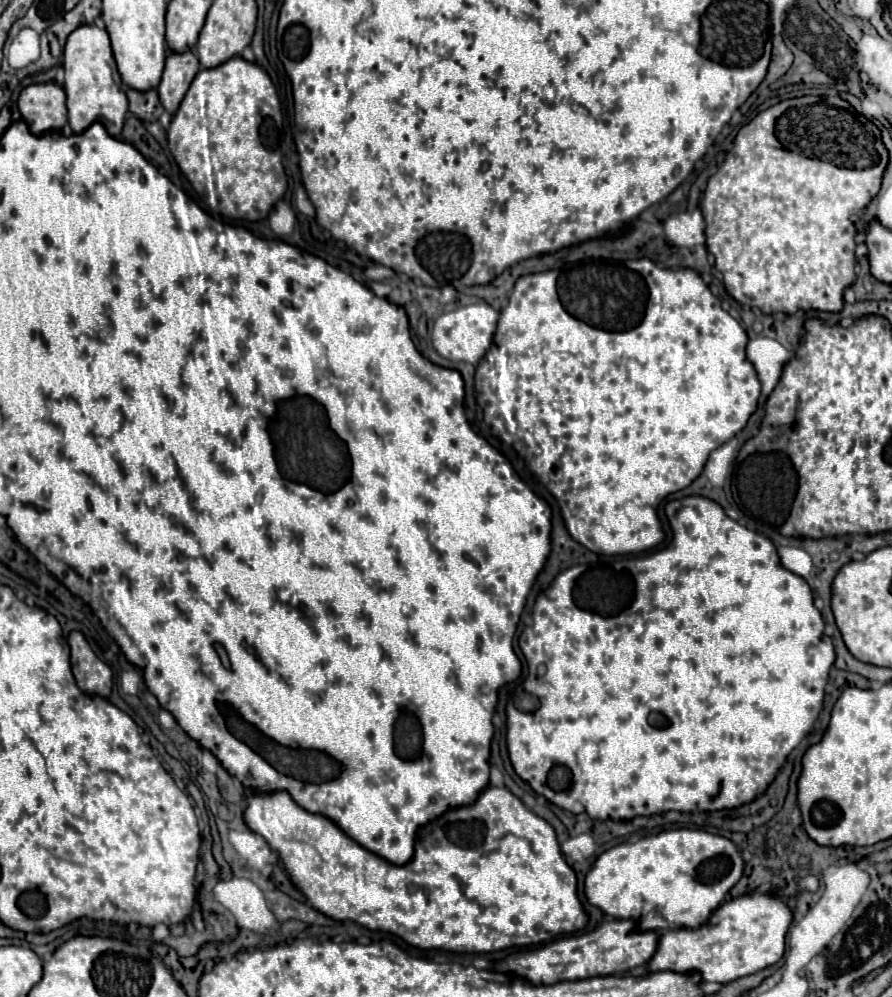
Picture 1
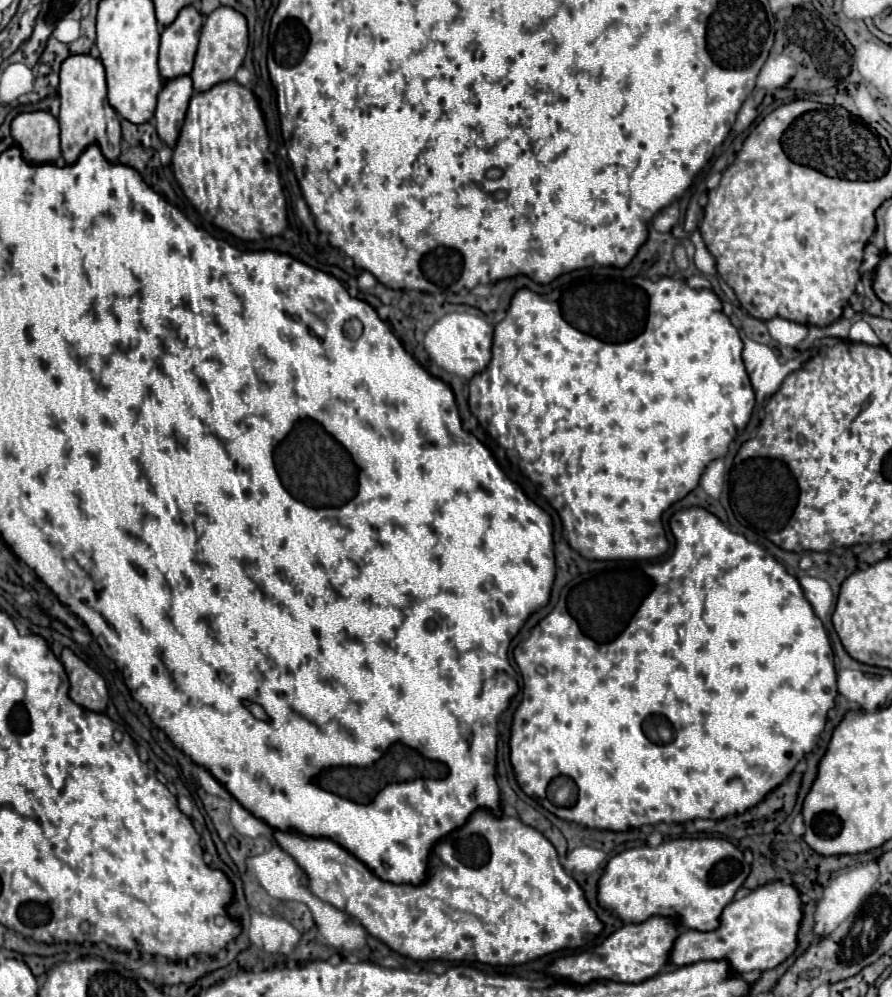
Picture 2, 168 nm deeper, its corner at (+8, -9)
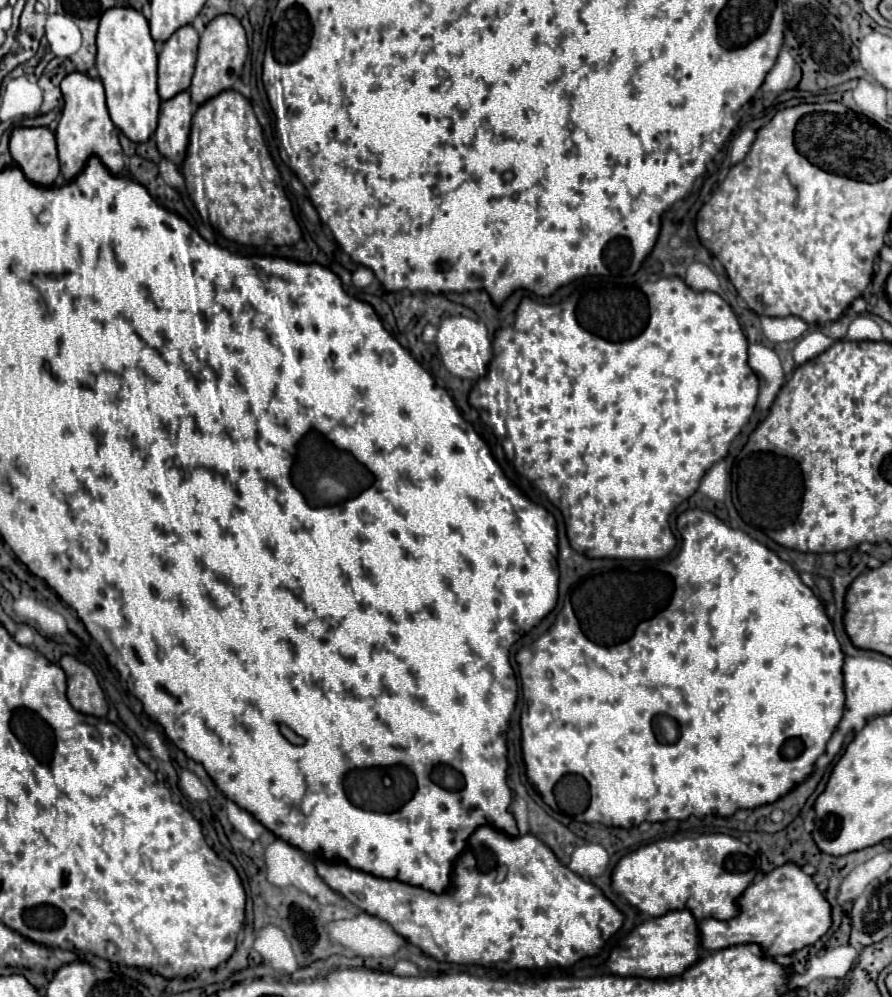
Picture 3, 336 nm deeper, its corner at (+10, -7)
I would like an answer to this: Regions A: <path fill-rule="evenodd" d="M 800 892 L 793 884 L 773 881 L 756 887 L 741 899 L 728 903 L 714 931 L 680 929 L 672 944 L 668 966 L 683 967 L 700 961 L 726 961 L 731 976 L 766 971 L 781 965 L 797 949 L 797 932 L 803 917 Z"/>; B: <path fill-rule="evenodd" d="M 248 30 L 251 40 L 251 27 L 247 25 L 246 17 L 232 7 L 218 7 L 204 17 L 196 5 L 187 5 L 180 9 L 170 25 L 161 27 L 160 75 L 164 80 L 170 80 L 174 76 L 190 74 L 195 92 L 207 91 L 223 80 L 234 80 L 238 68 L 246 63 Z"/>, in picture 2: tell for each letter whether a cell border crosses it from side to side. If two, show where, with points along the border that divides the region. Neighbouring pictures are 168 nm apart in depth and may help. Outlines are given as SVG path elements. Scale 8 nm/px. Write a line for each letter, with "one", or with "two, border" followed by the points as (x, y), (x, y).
A: one
B: two, border (204, 17), (192, 68), (189, 73)

